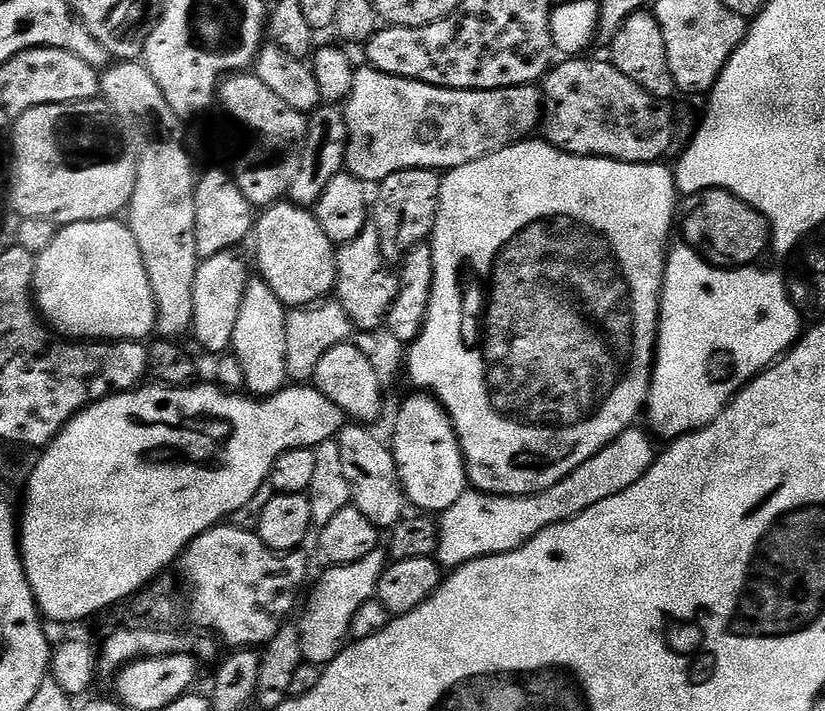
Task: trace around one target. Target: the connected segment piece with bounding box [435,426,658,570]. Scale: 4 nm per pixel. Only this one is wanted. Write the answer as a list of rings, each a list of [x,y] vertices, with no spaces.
[[[640,426],[627,428],[614,438],[614,442],[598,450],[594,458],[582,462],[578,470],[562,478],[562,482],[533,496],[491,496],[488,492],[475,490],[464,492],[462,498],[458,498],[458,502],[454,502],[454,506],[444,511],[438,520],[435,559],[441,569],[455,570],[483,556],[518,550],[551,524],[566,522],[582,514],[582,510],[590,510],[590,506],[597,502],[614,498],[614,494],[622,494],[622,490],[634,486],[634,482],[650,470],[658,455],[657,449],[652,449],[653,437],[645,432]]]

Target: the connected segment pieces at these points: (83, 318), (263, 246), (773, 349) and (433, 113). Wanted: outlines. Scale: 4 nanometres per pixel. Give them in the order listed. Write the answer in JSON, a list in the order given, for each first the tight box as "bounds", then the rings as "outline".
[{"bounds":[32,218,156,342],"outline":[[[116,218],[63,225],[54,242],[36,256],[32,291],[35,307],[47,327],[72,342],[144,342],[148,335],[153,335],[156,326],[156,303],[138,242],[134,242],[134,234],[127,223]]]},{"bounds":[254,202,336,306],"outline":[[[291,202],[271,204],[254,220],[259,279],[270,286],[285,306],[307,306],[333,295],[336,286],[336,248],[307,208]]]},{"bounds":[646,266,802,442],"outline":[[[756,266],[739,270],[704,270],[708,272],[698,273],[696,280],[675,280],[672,274],[665,275],[664,290],[660,293],[660,331],[656,333],[656,362],[652,365],[652,385],[648,391],[646,405],[646,417],[648,416],[649,422],[652,423],[651,431],[657,437],[665,436],[665,441],[671,442],[678,436],[684,436],[687,432],[697,432],[710,422],[714,422],[714,418],[718,418],[718,414],[736,393],[741,392],[755,376],[772,367],[800,339],[802,313],[794,307],[788,296],[785,277],[783,275],[780,277],[776,272],[759,272],[760,270]]]},{"bounds":[342,66,542,182],"outline":[[[371,66],[363,67],[356,68],[350,94],[343,101],[342,111],[348,127],[348,149],[344,162],[347,171],[365,182],[379,182],[402,170],[451,170],[466,166],[466,162],[478,162],[478,158],[486,158],[529,137],[540,122],[542,94],[535,85],[475,92],[430,86],[426,82],[382,74]]]}]

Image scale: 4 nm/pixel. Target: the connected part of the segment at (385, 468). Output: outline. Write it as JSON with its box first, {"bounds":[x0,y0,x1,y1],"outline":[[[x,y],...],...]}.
{"bounds":[339,422,406,530],"outline":[[[352,422],[340,429],[339,442],[342,450],[342,471],[346,474],[346,482],[350,486],[350,494],[352,495],[351,507],[362,510],[362,514],[366,514],[366,518],[370,518],[370,522],[374,522],[374,526],[381,530],[391,530],[405,519],[406,497],[404,488],[400,484],[400,475],[398,474],[398,466],[396,459],[392,456],[391,447],[387,443],[384,444],[376,436],[371,436],[367,432],[367,427],[361,426],[359,423]]]}

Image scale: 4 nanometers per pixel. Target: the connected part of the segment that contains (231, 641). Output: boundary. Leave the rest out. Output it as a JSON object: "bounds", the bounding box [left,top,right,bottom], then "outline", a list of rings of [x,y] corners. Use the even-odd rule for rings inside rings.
{"bounds":[178,522,308,650],"outline":[[[221,522],[216,527],[206,530],[198,538],[194,538],[188,544],[187,548],[180,553],[178,561],[178,569],[180,568],[180,576],[184,579],[184,584],[188,587],[188,616],[192,619],[192,624],[196,628],[201,628],[201,633],[211,634],[221,645],[229,644],[227,647],[232,650],[241,648],[259,649],[261,646],[268,644],[270,638],[274,638],[274,634],[283,627],[289,619],[288,616],[296,608],[296,599],[300,596],[300,587],[304,584],[304,579],[308,576],[308,560],[304,557],[303,551],[294,552],[275,552],[270,550],[270,546],[266,546],[266,542],[262,542],[262,538],[257,536],[255,531],[244,528],[235,528],[232,522]]]}

